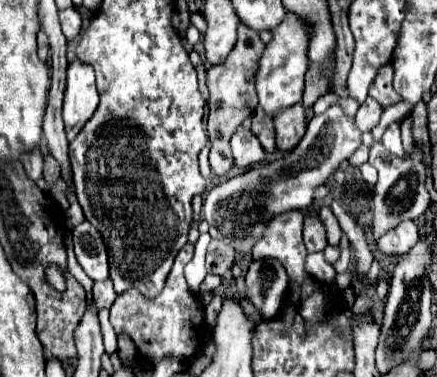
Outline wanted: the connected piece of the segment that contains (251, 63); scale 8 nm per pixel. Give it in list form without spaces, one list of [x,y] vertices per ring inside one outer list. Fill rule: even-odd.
[[[244,23],[238,25],[238,41],[234,49],[230,51],[228,59],[220,65],[214,65],[208,69],[208,139],[210,139],[210,165],[216,175],[226,175],[228,169],[234,165],[232,153],[230,153],[230,137],[240,127],[240,123],[254,113],[258,105],[256,89],[254,89],[254,77],[258,69],[258,59],[264,51],[264,43],[260,41],[258,33],[250,27],[244,27]]]

